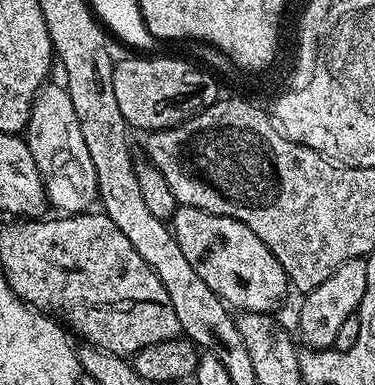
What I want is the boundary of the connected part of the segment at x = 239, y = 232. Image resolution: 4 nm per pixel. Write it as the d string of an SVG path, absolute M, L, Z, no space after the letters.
M178 206L171 218L171 230L175 241L179 241L179 249L183 249L183 257L187 257L191 269L195 269L195 273L199 273L199 277L203 277L203 281L207 281L209 288L220 299L225 300L230 308L238 312L254 311L267 315L276 312L275 309L284 301L285 294L290 294L291 284L287 273L283 273L283 265L279 265L271 249L267 249L267 245L259 241L259 237L255 237L255 233L251 233L247 225L231 217L212 215L203 209Z

